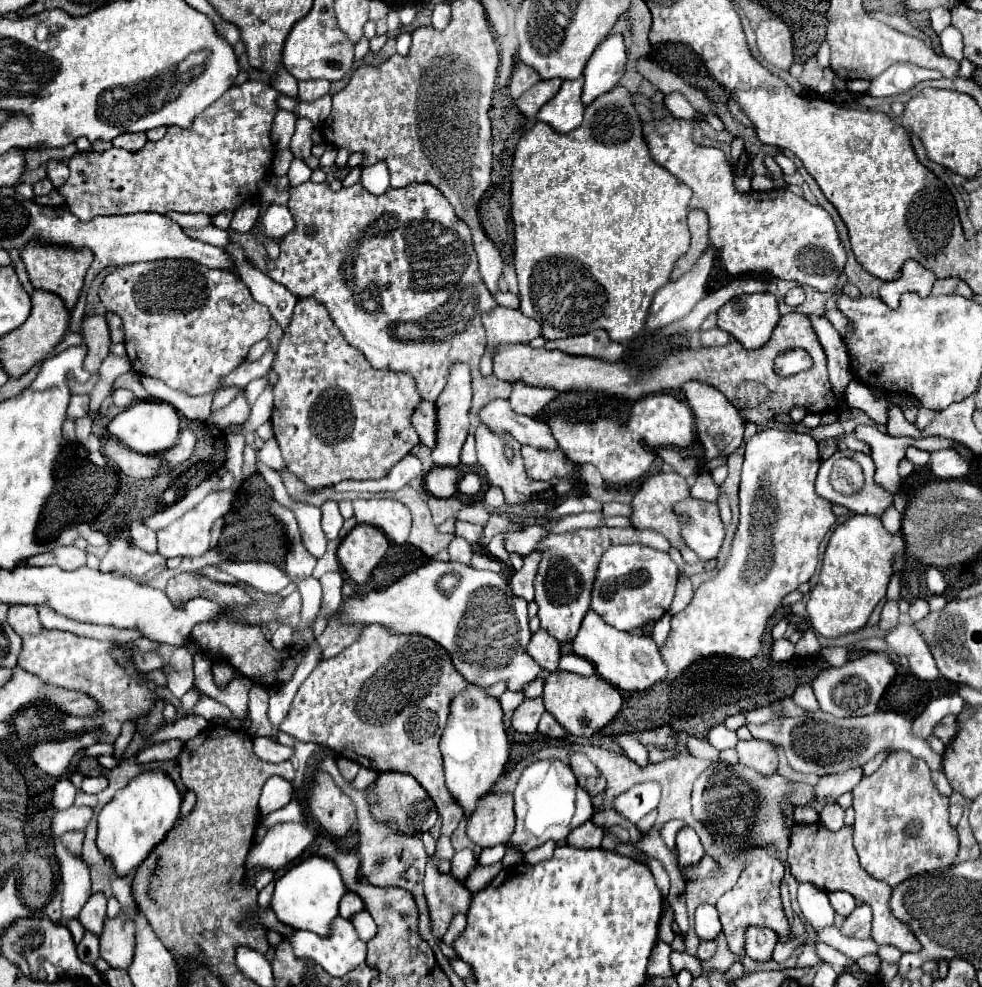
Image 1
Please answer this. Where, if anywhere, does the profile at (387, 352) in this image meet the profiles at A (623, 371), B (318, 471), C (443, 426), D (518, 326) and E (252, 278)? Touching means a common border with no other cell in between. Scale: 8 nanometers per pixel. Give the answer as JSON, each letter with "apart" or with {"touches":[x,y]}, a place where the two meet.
{"A":{"touches":[502,379]},"B":{"touches":[358,349]},"C":{"touches":[470,383]},"D":{"touches":[486,342]},"E":{"touches":[281,285]}}

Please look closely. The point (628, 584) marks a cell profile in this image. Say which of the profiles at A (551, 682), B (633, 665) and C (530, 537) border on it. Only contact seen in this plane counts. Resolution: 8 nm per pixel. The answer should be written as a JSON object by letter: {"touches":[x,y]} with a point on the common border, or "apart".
{"A":"apart","B":{"touches":[609,624]},"C":"apart"}

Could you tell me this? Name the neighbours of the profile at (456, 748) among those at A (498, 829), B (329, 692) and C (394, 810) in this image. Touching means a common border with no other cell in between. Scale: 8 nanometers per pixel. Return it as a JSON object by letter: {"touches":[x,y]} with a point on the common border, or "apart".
{"A":{"touches":[476,802]},"B":{"touches":[442,755]},"C":"apart"}

